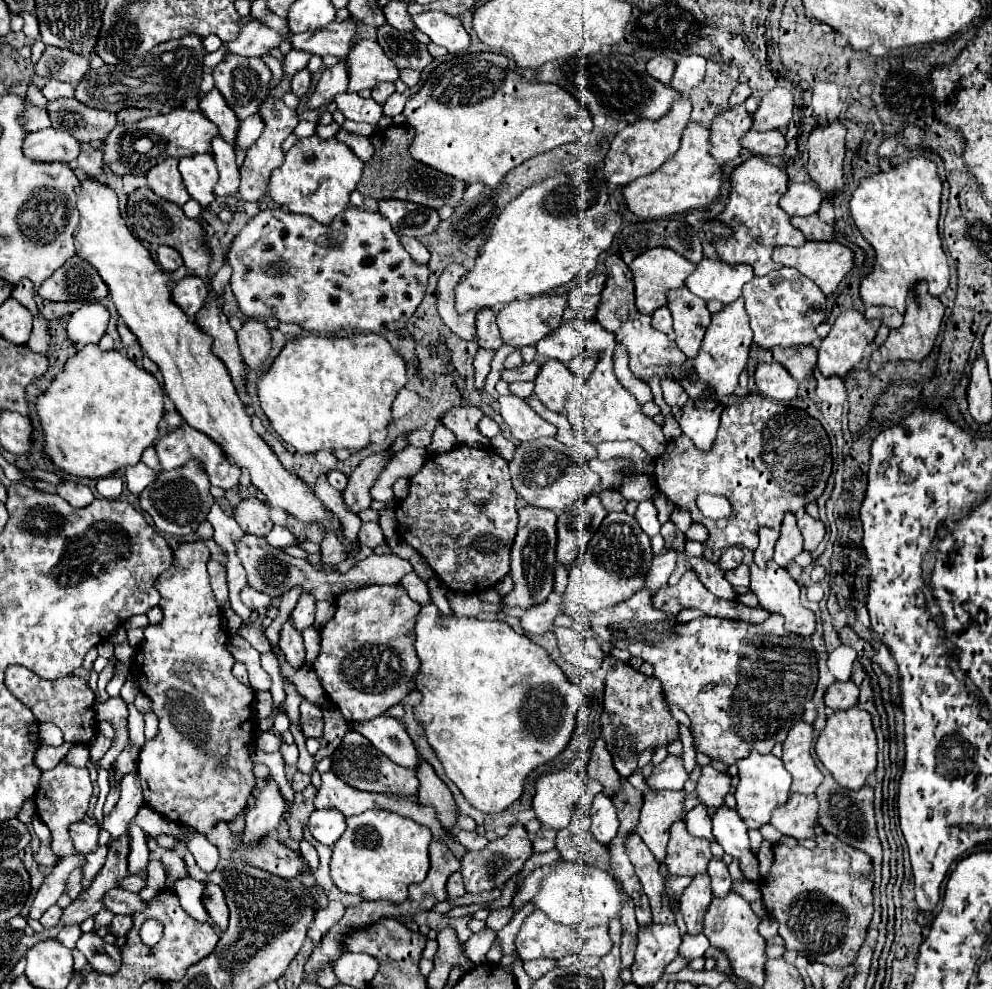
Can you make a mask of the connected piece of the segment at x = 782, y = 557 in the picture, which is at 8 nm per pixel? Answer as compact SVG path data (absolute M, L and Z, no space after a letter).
M791 513L785 515L783 519L783 525L781 525L781 535L779 535L779 541L777 541L777 547L775 547L775 557L773 561L777 565L781 565L783 569L787 569L787 565L791 561L795 561L795 557L803 551L803 537L801 537L801 531L797 527L797 521Z

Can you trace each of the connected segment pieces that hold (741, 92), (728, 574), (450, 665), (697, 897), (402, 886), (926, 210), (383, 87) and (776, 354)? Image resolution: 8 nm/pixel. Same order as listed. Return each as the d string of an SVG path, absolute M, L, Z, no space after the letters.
M741 83L741 85L737 85L735 89L733 89L733 93L731 93L731 97L729 97L729 103L731 103L731 107L733 105L741 105L747 97L751 95L751 89L749 89L749 85L745 85L745 83Z
M739 565L733 571L725 571L725 579L733 585L733 587L741 587L741 585L749 585L749 567L747 565Z
M423 605L415 635L415 649L421 659L415 685L423 693L415 715L423 723L447 777L461 789L465 799L483 813L501 813L521 797L523 783L533 769L551 763L565 751L577 725L577 711L589 707L589 697L565 677L543 647L515 633L505 621L441 617L435 605Z
M697 875L691 885L683 891L681 895L681 913L685 917L685 923L689 925L689 933L699 933L701 931L701 919L705 917L705 911L711 903L711 885L709 877Z
M371 809L357 817L347 817L347 831L345 835L333 845L331 857L331 877L341 891L361 895L367 901L387 899L393 903L401 903L407 899L407 885L421 883L429 871L429 845L431 845L431 831L415 823L413 819L401 817L391 811Z
M925 157L909 159L889 171L861 179L849 203L851 215L861 235L873 245L877 253L873 273L869 275L869 279L861 281L863 303L877 305L877 307L893 307L899 313L905 313L907 295L917 283L925 281L929 285L929 293L935 297L941 297L949 289L949 265L947 265L947 255L941 247L939 227L937 227L939 213L941 213L941 193L943 193L943 183L937 173L937 165Z
M379 83L379 85L375 85L375 87L371 89L371 97L373 97L379 105L383 105L383 103L387 101L387 97L393 95L393 93L395 93L395 85L393 85L393 83Z
M751 345L751 357L753 355L761 357L761 361L781 363L793 375L793 379L797 379L799 383L813 377L813 371L817 369L817 349L813 345L799 347L799 349L779 349L779 347L775 347L773 351Z

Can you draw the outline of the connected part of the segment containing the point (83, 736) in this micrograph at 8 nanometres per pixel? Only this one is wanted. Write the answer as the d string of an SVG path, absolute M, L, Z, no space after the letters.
M10 665L5 671L5 685L17 697L21 703L25 703L37 717L37 721L49 721L55 723L67 743L81 743L91 745L95 739L95 723L99 725L95 717L95 693L91 691L89 683L83 677L63 677L55 681L47 681L37 677L33 671L22 665Z

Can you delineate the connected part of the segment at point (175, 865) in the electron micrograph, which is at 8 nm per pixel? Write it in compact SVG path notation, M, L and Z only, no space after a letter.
M157 851L155 859L159 859L163 865L165 865L165 871L167 871L167 881L165 881L165 887L173 891L173 883L177 883L177 879L187 879L189 873L187 873L187 867L185 867L185 861L179 857L177 851Z

